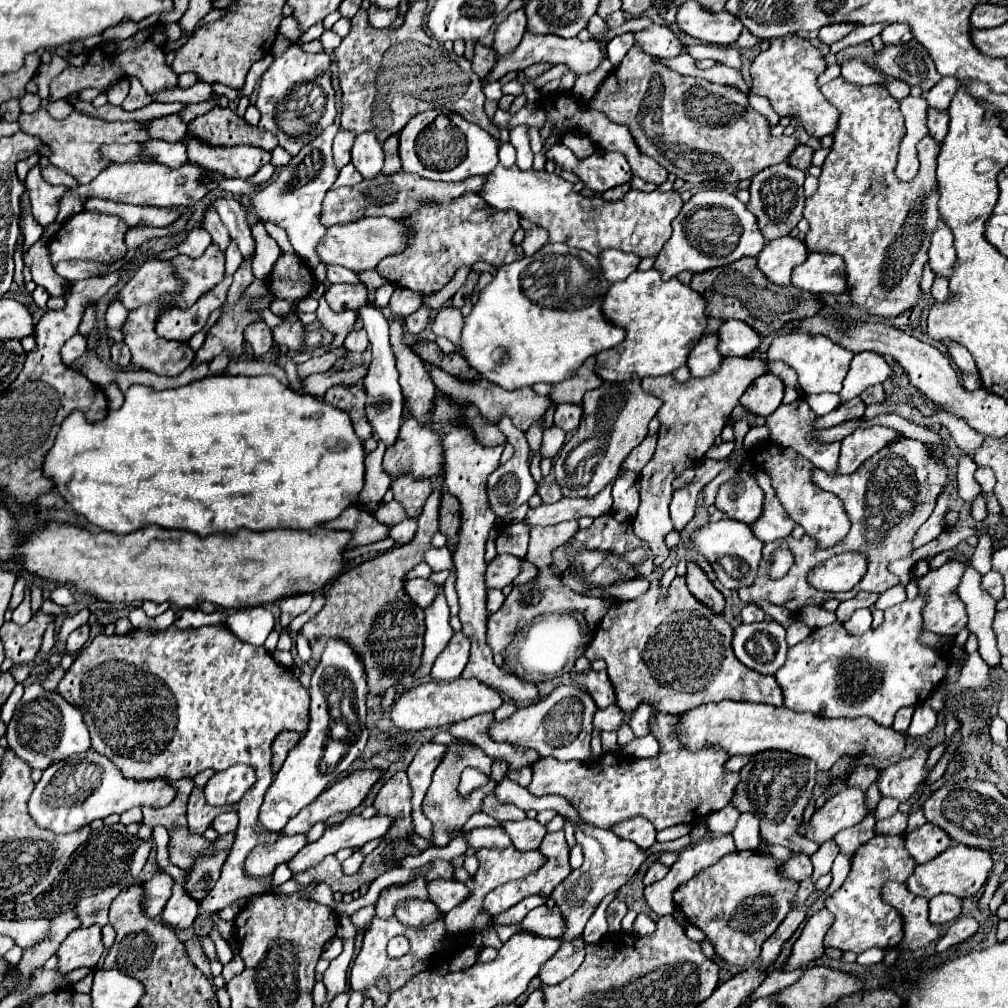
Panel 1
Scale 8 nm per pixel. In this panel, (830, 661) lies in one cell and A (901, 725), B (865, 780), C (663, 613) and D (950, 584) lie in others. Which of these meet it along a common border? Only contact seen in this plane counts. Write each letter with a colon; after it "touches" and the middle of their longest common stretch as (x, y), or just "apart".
A: touches (898, 711)
B: apart
C: touches (780, 688)
D: touches (923, 610)

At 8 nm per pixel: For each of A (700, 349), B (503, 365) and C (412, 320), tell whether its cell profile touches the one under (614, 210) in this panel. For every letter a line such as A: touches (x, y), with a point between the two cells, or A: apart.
A: apart
B: touches (573, 247)
C: apart

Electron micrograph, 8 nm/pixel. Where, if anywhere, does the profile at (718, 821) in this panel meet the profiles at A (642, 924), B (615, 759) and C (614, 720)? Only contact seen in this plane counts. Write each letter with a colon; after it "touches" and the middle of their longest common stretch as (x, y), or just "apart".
A: apart
B: touches (717, 810)
C: apart

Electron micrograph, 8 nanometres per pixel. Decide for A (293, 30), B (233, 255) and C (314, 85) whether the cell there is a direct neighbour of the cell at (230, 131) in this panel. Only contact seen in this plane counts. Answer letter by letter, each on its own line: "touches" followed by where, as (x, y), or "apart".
A: apart
B: apart
C: touches (269, 132)

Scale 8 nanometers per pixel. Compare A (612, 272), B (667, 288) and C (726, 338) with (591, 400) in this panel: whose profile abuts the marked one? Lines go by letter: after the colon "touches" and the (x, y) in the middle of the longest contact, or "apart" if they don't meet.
A: apart
B: touches (624, 381)
C: apart

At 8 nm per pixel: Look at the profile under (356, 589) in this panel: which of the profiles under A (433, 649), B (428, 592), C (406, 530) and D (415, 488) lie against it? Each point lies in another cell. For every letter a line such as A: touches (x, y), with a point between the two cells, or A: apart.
A: touches (423, 647)
B: touches (411, 598)
C: touches (413, 538)
D: touches (425, 502)

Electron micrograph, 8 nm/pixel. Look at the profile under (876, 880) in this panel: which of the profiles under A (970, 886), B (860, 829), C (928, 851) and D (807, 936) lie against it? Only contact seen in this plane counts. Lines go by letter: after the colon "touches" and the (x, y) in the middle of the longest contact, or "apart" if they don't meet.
A: touches (910, 873)
B: touches (862, 843)
C: touches (908, 851)
D: touches (829, 928)

